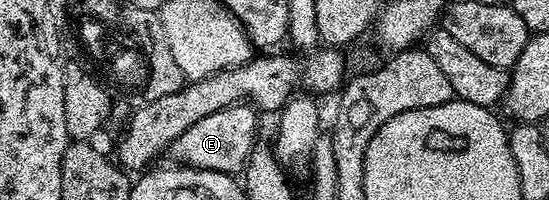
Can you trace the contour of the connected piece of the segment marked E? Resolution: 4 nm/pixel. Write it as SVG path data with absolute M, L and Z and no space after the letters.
M250 104L230 105L221 111L213 111L213 115L205 115L205 119L197 119L189 131L185 131L169 146L176 162L190 165L192 169L212 169L218 173L242 174L243 166L249 159L251 149L257 143L255 128L259 121L256 110Z

